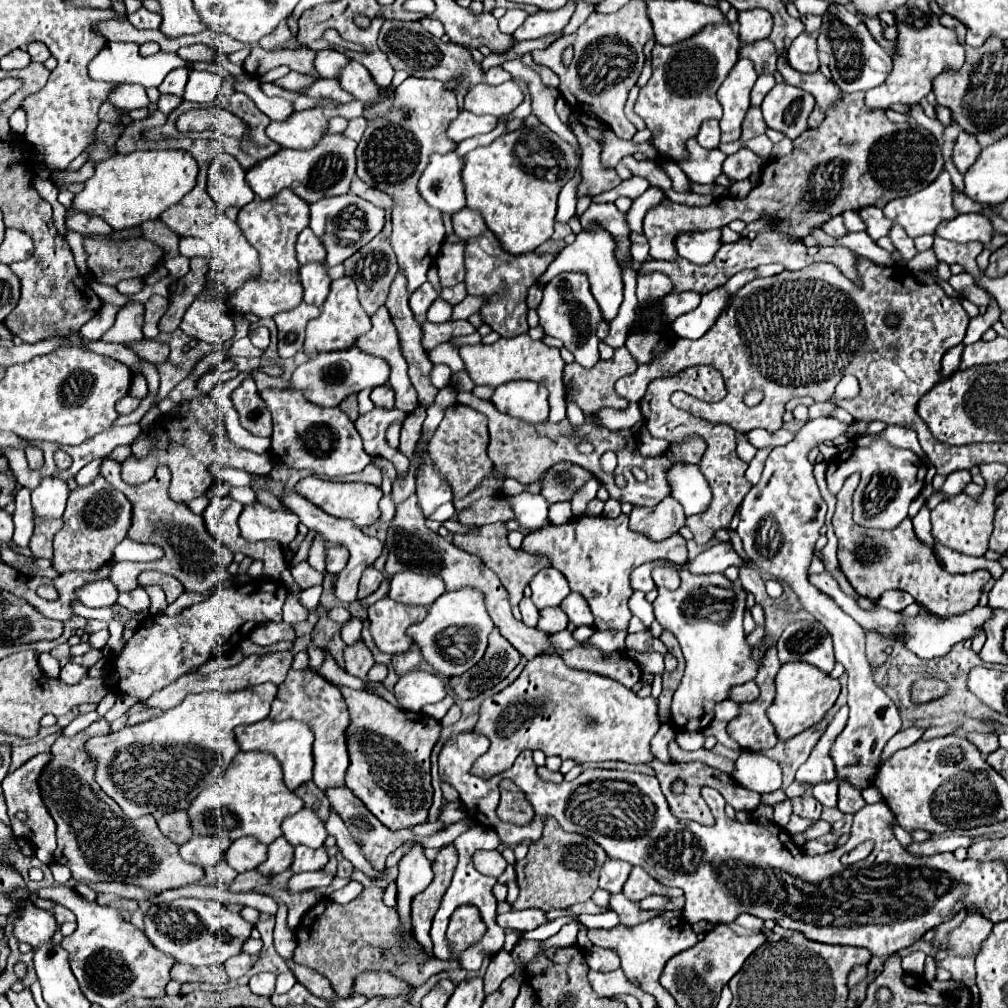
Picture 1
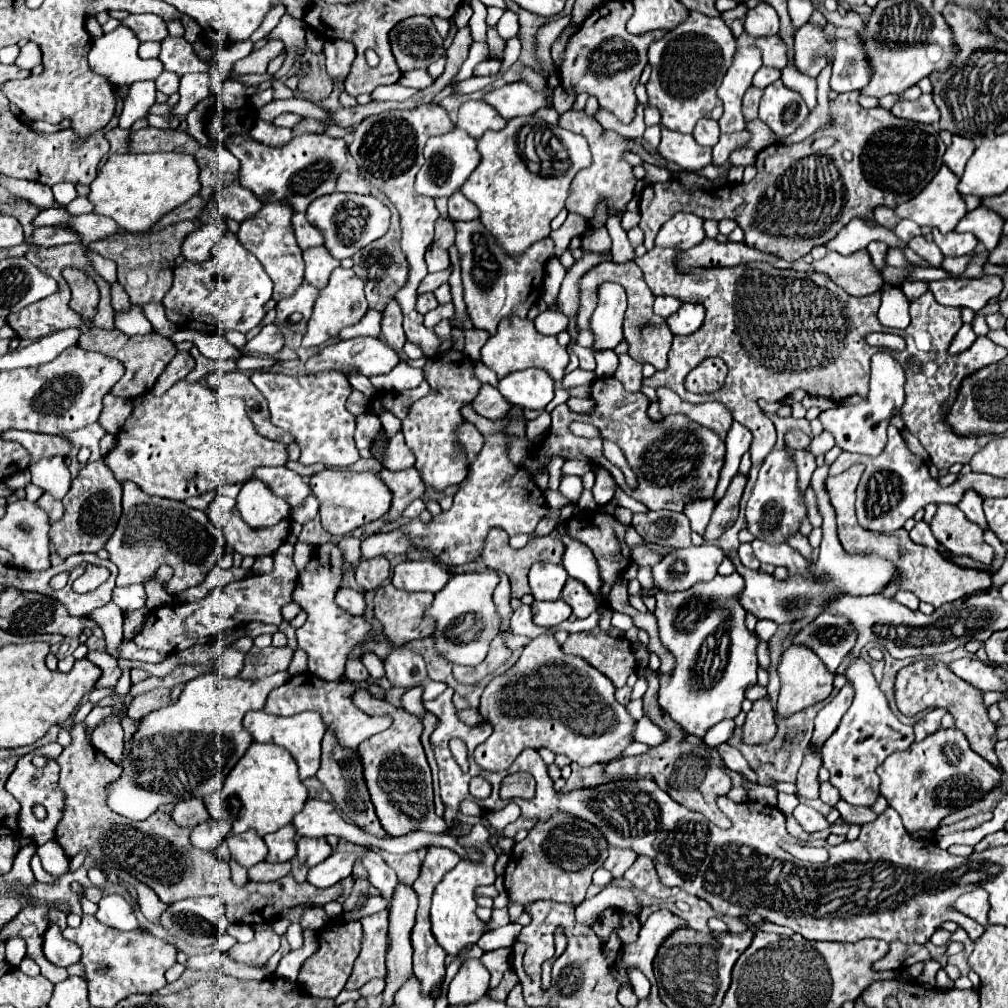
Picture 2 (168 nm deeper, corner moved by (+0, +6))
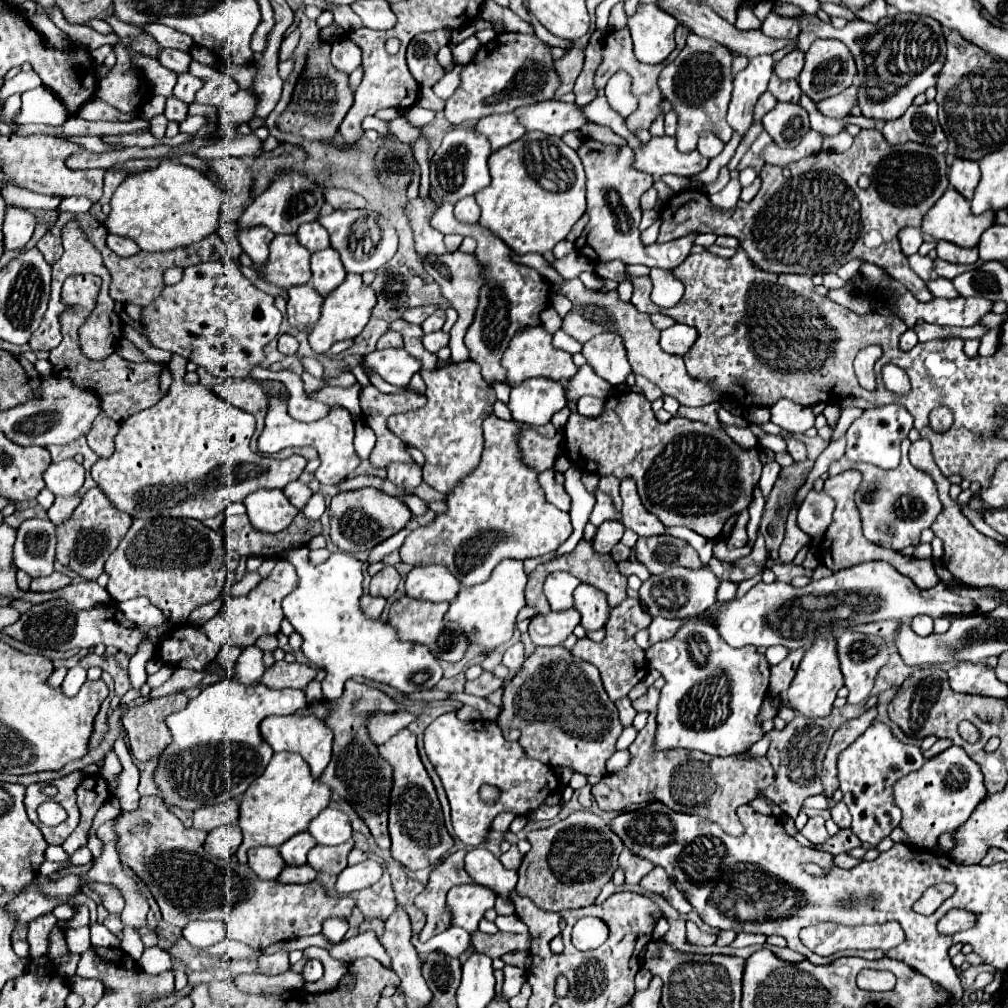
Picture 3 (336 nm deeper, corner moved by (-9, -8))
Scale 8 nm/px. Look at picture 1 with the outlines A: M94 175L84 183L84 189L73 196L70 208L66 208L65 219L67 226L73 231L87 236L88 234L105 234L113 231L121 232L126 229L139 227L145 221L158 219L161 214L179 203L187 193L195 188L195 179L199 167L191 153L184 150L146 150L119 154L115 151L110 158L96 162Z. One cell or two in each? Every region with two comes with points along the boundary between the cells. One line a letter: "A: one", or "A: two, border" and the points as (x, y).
A: two, border (68, 220), (76, 212), (94, 213), (114, 230)

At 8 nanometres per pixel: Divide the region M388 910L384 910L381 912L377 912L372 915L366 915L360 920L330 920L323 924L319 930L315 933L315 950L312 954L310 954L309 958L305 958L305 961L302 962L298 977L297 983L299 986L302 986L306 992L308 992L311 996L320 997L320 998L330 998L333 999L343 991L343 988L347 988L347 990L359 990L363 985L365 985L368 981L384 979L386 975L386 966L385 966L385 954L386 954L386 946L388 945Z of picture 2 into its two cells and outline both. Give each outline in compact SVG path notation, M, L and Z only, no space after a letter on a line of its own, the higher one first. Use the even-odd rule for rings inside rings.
M384 910L360 919L364 938L361 952L355 960L352 972L345 985L347 990L359 990L368 981L385 978L388 912L388 910Z
M330 920L315 933L315 950L302 962L297 983L311 996L333 999L343 991L361 952L364 932L360 920Z

